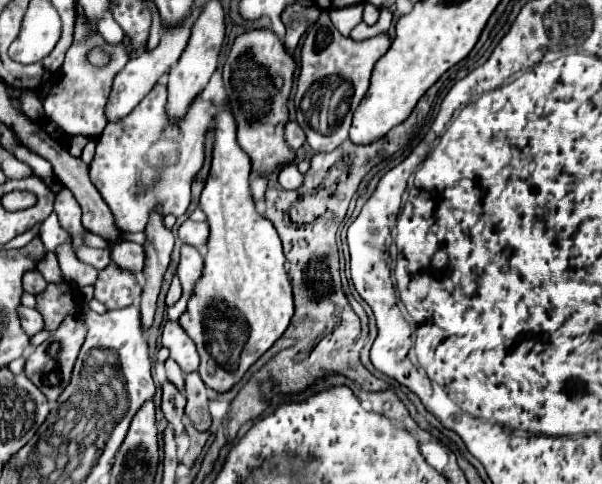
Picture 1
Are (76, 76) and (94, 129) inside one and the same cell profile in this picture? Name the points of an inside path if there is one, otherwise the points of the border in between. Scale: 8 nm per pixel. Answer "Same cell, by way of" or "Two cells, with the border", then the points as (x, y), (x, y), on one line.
Same cell, by way of (93, 129)

